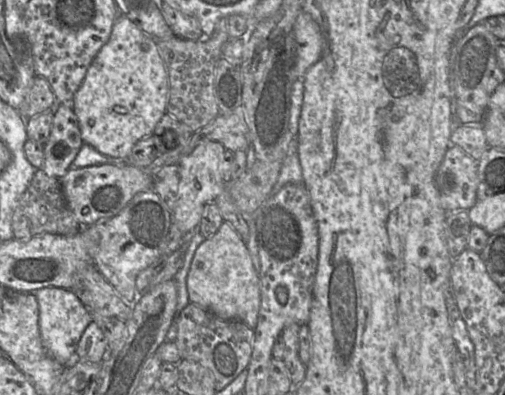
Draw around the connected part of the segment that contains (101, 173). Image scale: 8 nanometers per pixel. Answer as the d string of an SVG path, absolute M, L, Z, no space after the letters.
M103 164L84 168L71 167L60 179L60 183L69 208L77 221L85 226L118 215L136 194L153 190L152 176L132 165Z

